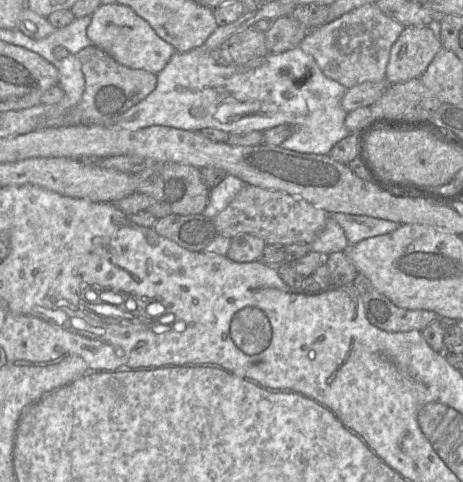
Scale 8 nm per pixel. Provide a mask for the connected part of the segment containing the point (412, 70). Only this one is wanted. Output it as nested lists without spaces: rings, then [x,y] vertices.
[[[407,26],[393,44],[386,67],[388,84],[420,78],[442,49],[428,26]]]

